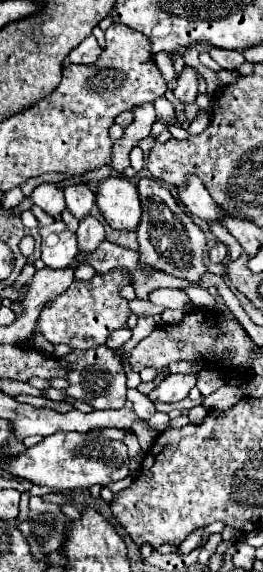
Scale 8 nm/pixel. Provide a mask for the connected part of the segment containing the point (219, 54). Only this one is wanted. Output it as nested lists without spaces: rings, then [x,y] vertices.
[[[213,47],[213,49],[209,51],[209,55],[221,65],[221,69],[229,69],[229,71],[239,69],[239,65],[245,63],[245,57],[243,57],[241,51],[225,51],[225,49]]]

